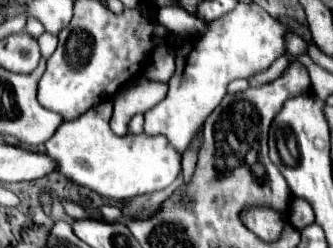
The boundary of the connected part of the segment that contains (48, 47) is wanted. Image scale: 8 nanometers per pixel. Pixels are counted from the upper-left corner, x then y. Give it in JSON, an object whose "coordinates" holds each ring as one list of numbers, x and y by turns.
{"coordinates":[[45,31,37,41,42,56,47,60,56,49,58,38]]}

